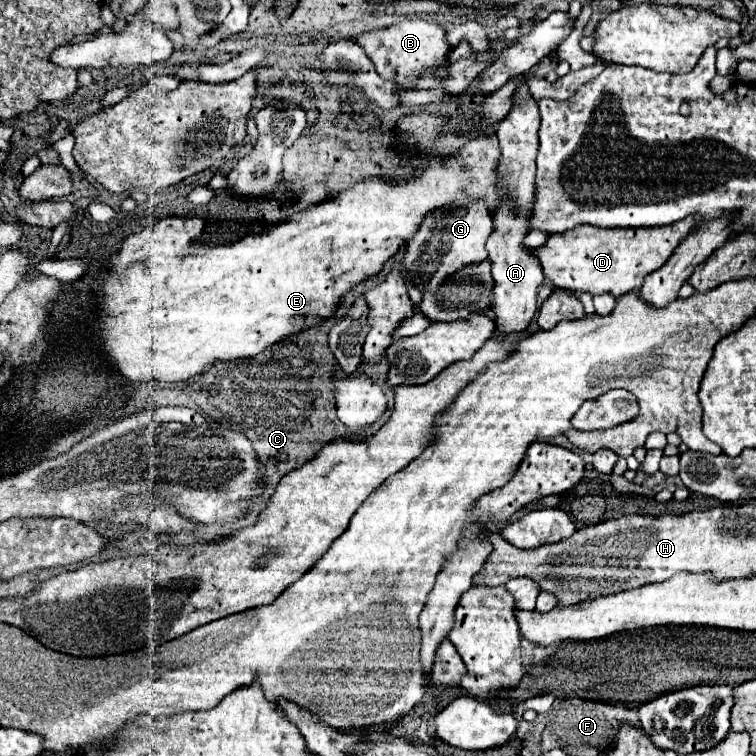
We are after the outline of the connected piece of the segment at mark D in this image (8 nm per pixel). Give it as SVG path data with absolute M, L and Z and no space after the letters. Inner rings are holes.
M686 217L684 221L666 227L602 229L594 225L578 225L570 231L552 235L546 245L534 251L534 255L554 289L568 289L574 293L588 291L592 295L612 293L614 297L620 297L640 289L646 275L660 269L668 261L676 245L692 231L694 225L696 217Z

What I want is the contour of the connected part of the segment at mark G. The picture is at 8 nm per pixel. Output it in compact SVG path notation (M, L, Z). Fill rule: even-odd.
M472 199L462 209L436 209L430 211L414 239L406 247L402 259L402 273L408 273L412 283L424 291L436 291L436 287L454 271L464 265L480 263L488 257L486 239L492 233L492 213L482 199Z

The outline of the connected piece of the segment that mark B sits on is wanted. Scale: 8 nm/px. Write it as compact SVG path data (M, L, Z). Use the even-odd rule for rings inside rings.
M406 19L406 21L394 23L390 27L366 31L366 33L358 35L354 41L372 59L372 63L376 65L376 71L380 73L380 77L384 77L384 79L400 79L398 83L402 87L412 89L410 81L414 81L426 69L432 69L434 75L446 75L446 71L438 71L444 55L448 53L446 31L442 27L438 27L438 25L428 23L428 21Z

